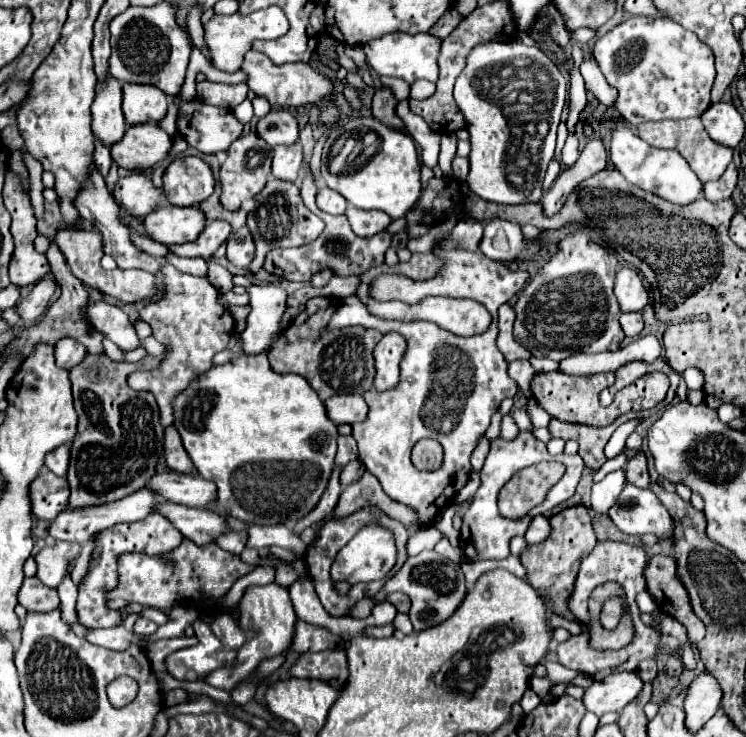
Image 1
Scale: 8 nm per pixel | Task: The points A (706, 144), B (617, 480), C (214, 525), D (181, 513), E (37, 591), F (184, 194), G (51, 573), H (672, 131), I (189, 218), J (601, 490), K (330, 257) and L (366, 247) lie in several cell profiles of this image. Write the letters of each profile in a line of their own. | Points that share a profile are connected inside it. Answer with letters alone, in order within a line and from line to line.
A H
B J
C D
E
F
G
I
K L

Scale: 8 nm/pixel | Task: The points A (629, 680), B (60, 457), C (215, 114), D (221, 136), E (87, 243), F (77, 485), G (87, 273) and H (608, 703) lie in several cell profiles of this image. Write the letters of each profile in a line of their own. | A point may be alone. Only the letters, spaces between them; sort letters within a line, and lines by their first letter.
A H
B
C D
E G
F

